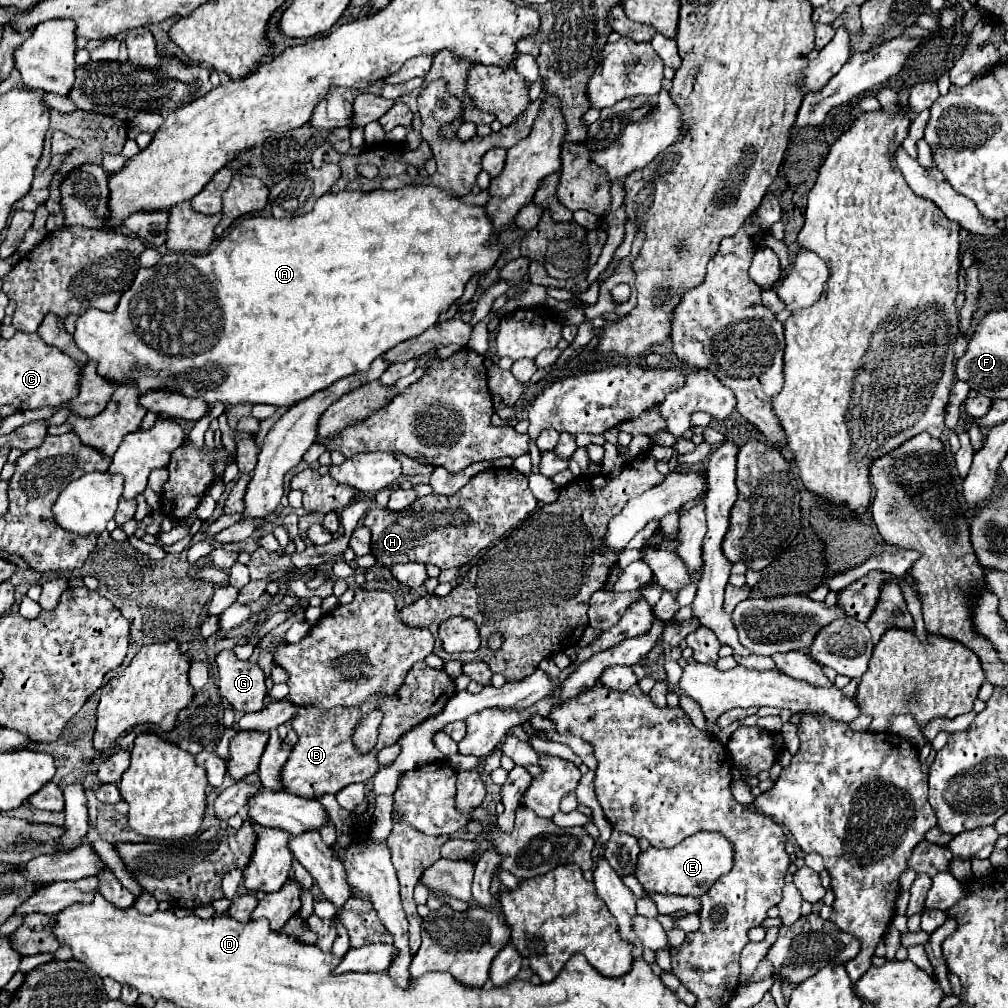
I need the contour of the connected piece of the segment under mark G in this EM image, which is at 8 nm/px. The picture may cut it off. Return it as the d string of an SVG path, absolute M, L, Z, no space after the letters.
M220 651L216 655L218 689L220 695L238 711L252 713L264 709L266 683L264 671L250 661L240 661L234 651Z

